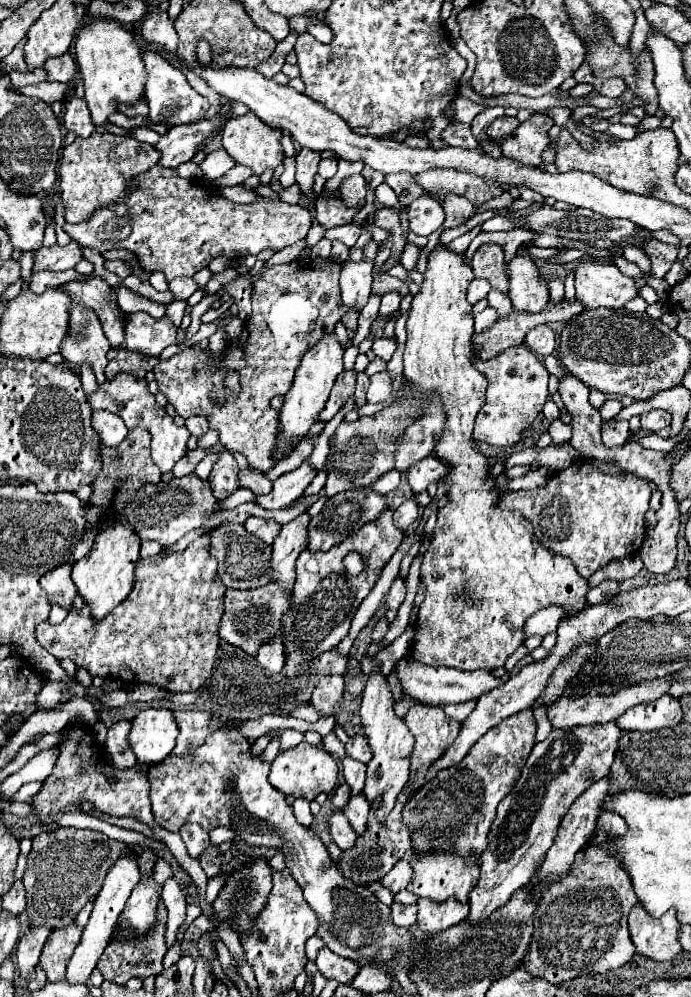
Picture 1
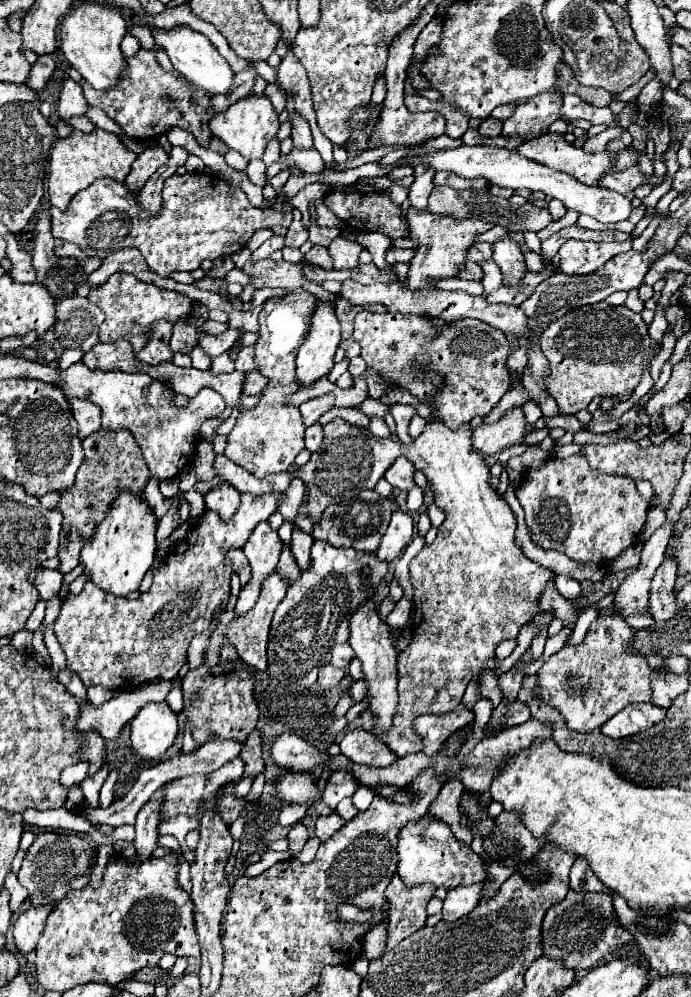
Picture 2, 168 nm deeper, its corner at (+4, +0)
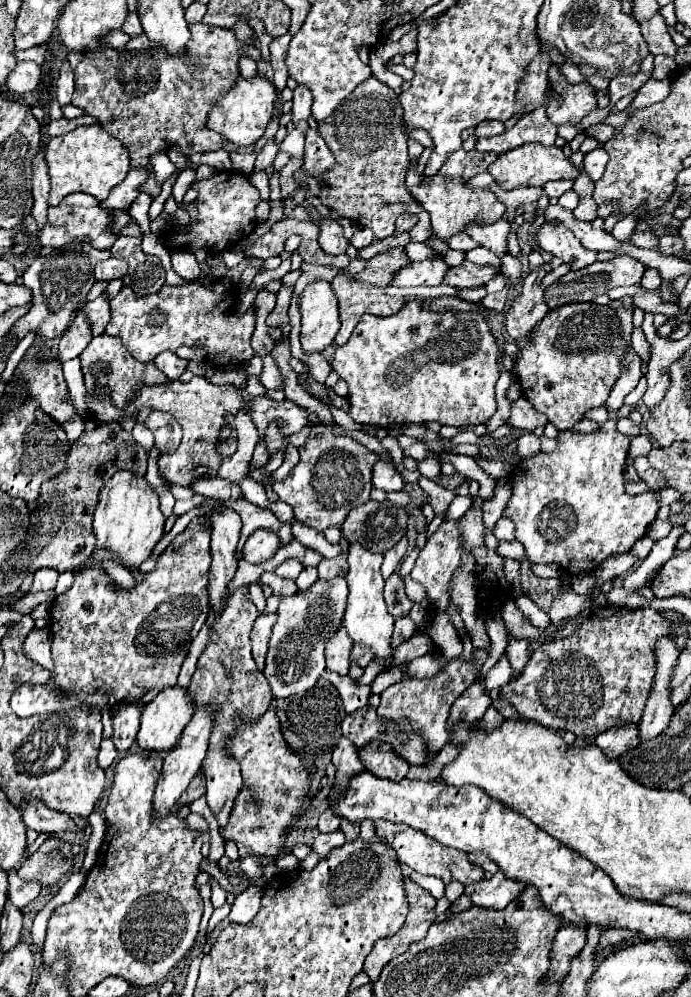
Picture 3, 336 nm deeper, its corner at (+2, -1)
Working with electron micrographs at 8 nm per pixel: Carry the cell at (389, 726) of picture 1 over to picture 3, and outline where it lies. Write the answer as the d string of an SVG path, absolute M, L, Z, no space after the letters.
M351 544L349 546L349 574L347 574L347 586L349 586L349 598L347 598L347 608L343 616L343 626L347 628L349 636L353 642L363 644L365 648L373 650L373 660L383 660L385 662L385 672L393 668L393 648L391 648L391 634L393 634L393 616L387 610L387 604L383 600L383 576L381 576L381 562L383 554L379 552L369 552L361 544Z

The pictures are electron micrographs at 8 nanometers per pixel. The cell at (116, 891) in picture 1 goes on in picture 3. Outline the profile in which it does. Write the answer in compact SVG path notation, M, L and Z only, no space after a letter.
M197 708L191 722L185 726L177 746L165 756L163 770L159 774L159 780L157 780L157 786L155 786L155 796L153 796L153 818L163 818L163 816L171 814L175 804L177 804L177 798L187 790L189 782L199 772L201 762L203 762L205 752L207 752L209 732L211 732L211 726L213 726L213 720L211 720L209 712L211 712L209 708Z

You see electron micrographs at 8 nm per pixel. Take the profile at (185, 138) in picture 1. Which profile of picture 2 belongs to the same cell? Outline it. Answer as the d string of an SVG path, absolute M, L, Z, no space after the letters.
M147 147L131 165L131 171L125 179L125 187L131 193L137 193L143 189L143 185L147 183L147 179L163 165L167 163L169 155L165 153L163 147Z

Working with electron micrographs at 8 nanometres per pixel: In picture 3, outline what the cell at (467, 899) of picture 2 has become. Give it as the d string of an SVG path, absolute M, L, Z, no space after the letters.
M499 870L497 874L493 874L493 878L483 880L481 884L467 886L465 888L465 896L469 896L475 906L501 910L515 896L519 896L523 892L523 888L525 888L525 884L505 878L505 874L501 874L501 870Z

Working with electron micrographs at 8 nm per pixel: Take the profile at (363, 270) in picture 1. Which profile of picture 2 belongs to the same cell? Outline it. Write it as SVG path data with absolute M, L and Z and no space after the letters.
M339 235L331 241L327 251L335 263L335 269L353 269L353 267L357 267L357 263L359 263L357 259L363 249L361 249L361 245L347 241L343 235Z

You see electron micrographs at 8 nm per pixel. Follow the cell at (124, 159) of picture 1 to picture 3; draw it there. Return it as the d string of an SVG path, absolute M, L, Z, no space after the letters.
M99 124L79 126L69 134L51 138L45 148L45 160L51 176L49 206L59 206L61 200L73 192L85 192L97 200L105 200L109 192L125 180L129 172L129 152L121 146L117 138L105 134Z

